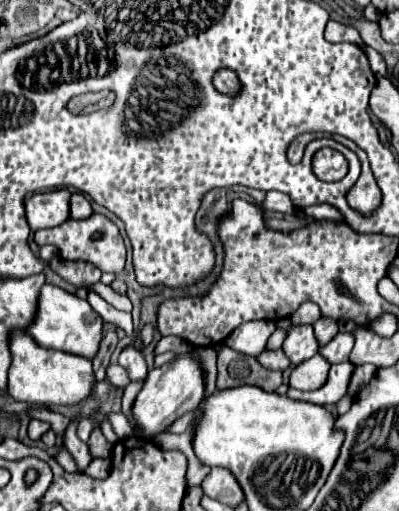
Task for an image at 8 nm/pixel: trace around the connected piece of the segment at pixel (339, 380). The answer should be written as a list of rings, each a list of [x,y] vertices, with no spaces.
[[[343,362],[343,364],[331,364],[329,368],[329,376],[327,382],[317,388],[317,390],[309,390],[309,392],[301,392],[295,388],[289,388],[287,396],[293,400],[303,400],[303,402],[311,402],[311,404],[335,404],[341,400],[341,396],[347,392],[349,380],[353,374],[353,364],[351,362]]]

